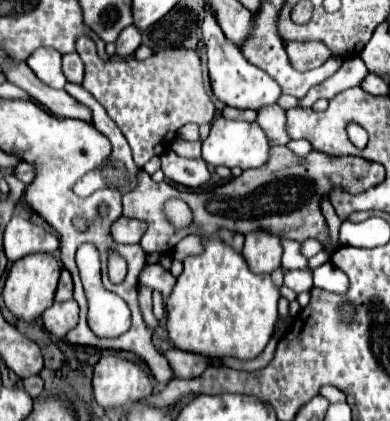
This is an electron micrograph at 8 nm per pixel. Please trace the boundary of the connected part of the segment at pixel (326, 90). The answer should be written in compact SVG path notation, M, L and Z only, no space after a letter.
M351 56L349 60L343 62L341 70L335 72L331 78L327 78L325 82L313 86L307 96L301 100L301 106L311 108L315 100L319 98L333 98L335 94L353 88L353 86L361 86L361 82L367 78L369 70L365 66L365 62L359 56Z

